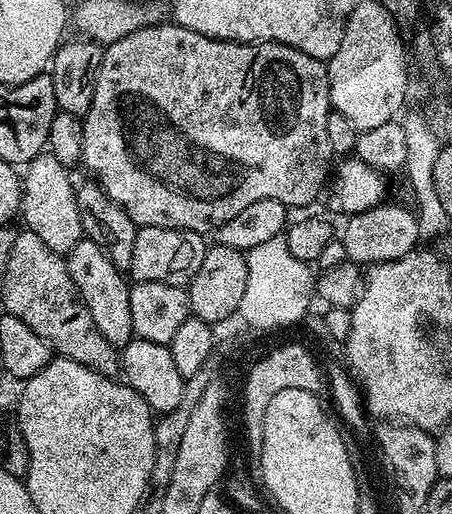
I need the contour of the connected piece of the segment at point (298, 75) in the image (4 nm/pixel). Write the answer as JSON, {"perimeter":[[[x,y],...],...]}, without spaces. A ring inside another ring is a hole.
{"perimeter":[[[177,23],[166,24],[145,25],[140,31],[132,31],[132,35],[124,35],[124,39],[116,39],[116,43],[103,48],[92,107],[88,107],[82,118],[84,147],[81,164],[90,168],[89,176],[102,186],[103,191],[116,204],[122,206],[135,225],[187,229],[203,235],[213,234],[215,229],[228,223],[228,219],[244,211],[244,207],[260,199],[276,199],[288,207],[319,200],[327,188],[332,173],[330,160],[335,156],[332,143],[328,143],[328,115],[332,112],[332,106],[325,64],[312,55],[304,55],[304,51],[294,49],[291,45],[282,45],[278,41],[221,41],[196,31],[188,31],[188,27]]]}

